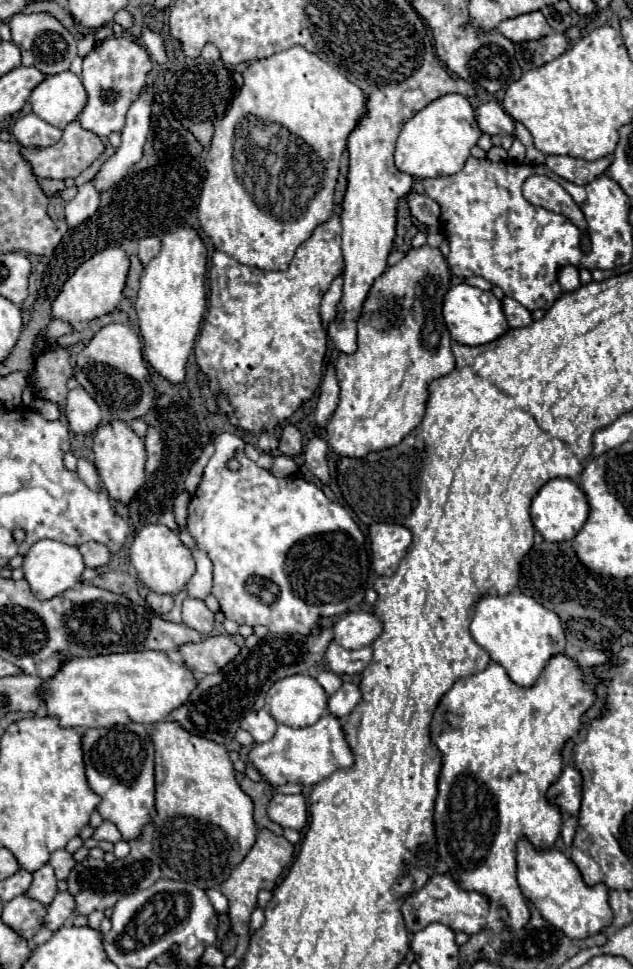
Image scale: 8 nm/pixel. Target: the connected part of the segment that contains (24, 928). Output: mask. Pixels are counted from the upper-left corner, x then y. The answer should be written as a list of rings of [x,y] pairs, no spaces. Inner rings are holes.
[[[20,895],[20,897],[14,897],[12,901],[8,901],[4,905],[2,921],[8,927],[12,927],[14,931],[18,931],[22,937],[32,939],[34,933],[44,923],[46,909],[48,909],[48,905],[44,905],[36,899],[30,899],[26,895]]]

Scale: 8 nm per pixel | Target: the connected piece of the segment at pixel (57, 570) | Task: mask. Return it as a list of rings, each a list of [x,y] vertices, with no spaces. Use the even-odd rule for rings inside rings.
[[[42,539],[30,547],[30,551],[24,555],[24,579],[30,583],[32,593],[38,599],[52,599],[66,589],[72,589],[76,583],[80,583],[80,575],[86,569],[84,557],[76,547],[52,541],[52,539]]]

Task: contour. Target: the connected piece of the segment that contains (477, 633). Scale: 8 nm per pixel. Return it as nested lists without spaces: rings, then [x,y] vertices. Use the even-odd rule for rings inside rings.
[[[522,593],[482,597],[476,605],[470,633],[474,641],[490,653],[492,661],[500,663],[510,679],[520,687],[534,685],[546,661],[566,649],[566,635],[560,617]]]

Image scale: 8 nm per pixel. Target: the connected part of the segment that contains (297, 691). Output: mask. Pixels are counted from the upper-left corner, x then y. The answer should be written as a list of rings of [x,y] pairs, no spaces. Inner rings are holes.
[[[292,675],[276,681],[266,705],[278,723],[290,727],[314,725],[328,709],[328,693],[310,675]]]

